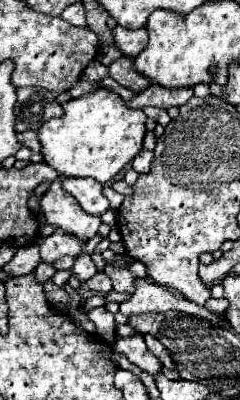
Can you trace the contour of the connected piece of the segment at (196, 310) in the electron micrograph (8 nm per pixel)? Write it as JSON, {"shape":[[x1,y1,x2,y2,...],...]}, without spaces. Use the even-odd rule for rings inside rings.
{"shape":[[138,278,134,282,136,290,134,290,134,302,136,304,120,304,120,312,124,316,132,316,132,314,142,314,142,312,168,312,168,310,178,310,178,312,186,312,192,316,202,316,202,318,210,318,220,322,222,318,218,314,208,312,204,306,198,306,190,300,186,300,184,296,174,296,170,294,164,286,158,286,154,282,148,282,144,278]]}

